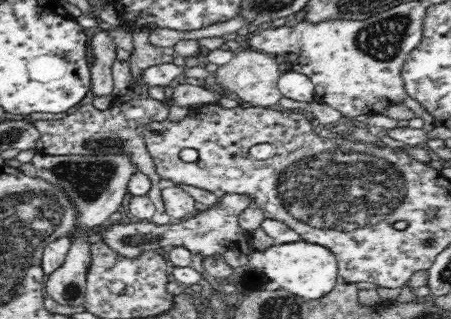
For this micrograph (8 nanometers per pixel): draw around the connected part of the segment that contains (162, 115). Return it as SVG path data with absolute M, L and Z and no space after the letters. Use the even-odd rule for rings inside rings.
M147 27L135 28L132 33L132 40L134 43L134 50L130 54L129 70L131 73L130 89L123 97L116 98L112 101L109 107L105 110L97 109L93 103L87 103L79 106L73 113L67 115L63 120L55 120L53 122L39 121L35 122L35 129L40 134L40 137L36 140L36 148L43 155L53 156L91 156L91 155L105 155L112 154L113 156L126 156L129 158L129 162L138 168L151 182L150 189L146 192L146 195L153 201L155 205L155 214L151 217L154 225L162 226L171 223L169 216L167 216L162 196L160 195L161 189L163 189L164 183L159 178L157 171L155 170L154 162L151 160L149 153L146 153L146 146L144 143L144 133L148 130L148 127L153 122L164 122L167 120L169 114L169 105L165 101L155 100L149 97L147 89L150 87L145 79L143 79L143 72L151 66L158 64L171 63L173 60L173 47L161 47L157 45L151 45L149 43L149 36L151 30Z

